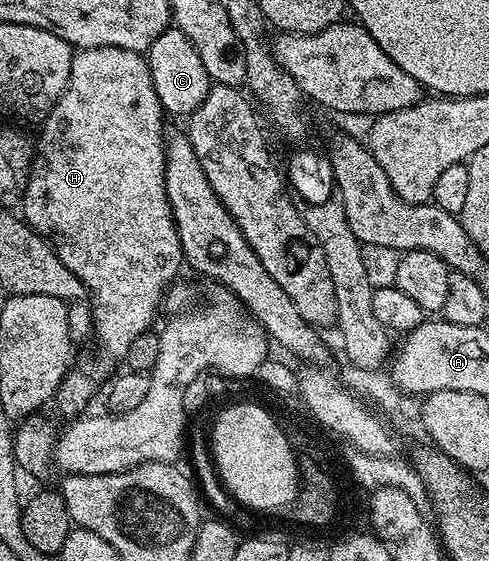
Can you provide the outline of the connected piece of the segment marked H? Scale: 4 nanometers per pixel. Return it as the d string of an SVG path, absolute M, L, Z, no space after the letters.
M104 46L103 48L91 48L90 50L77 50L73 55L73 67L65 94L55 104L40 127L41 139L35 142L35 157L29 176L29 184L23 191L25 198L25 211L23 217L37 233L48 238L53 249L56 250L59 260L83 280L86 291L91 295L91 309L93 311L93 334L95 342L101 345L101 350L109 358L124 359L134 343L135 338L148 331L157 318L157 309L163 306L165 291L173 285L177 274L183 267L183 255L181 252L181 241L177 235L177 228L173 224L173 213L169 207L169 197L165 191L165 156L167 153L167 138L161 133L165 126L161 123L163 109L161 100L153 87L153 77L149 71L148 61L136 50L124 50L115 46Z

